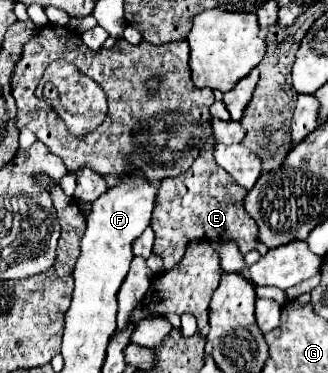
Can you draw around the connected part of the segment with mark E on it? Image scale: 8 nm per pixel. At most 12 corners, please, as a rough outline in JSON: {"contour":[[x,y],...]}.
{"contour":[[209,137],[159,183],[151,227],[165,271],[191,239],[255,249],[247,191],[213,161]]}

